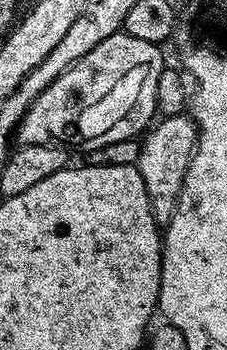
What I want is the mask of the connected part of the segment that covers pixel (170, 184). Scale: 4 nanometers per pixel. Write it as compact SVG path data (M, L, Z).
M186 113L160 117L142 135L137 165L141 180L145 180L145 192L151 201L151 211L160 227L167 227L173 220L173 212L181 196L181 184L185 184L185 176L189 172L189 164L198 142L199 127L195 125L194 118Z

